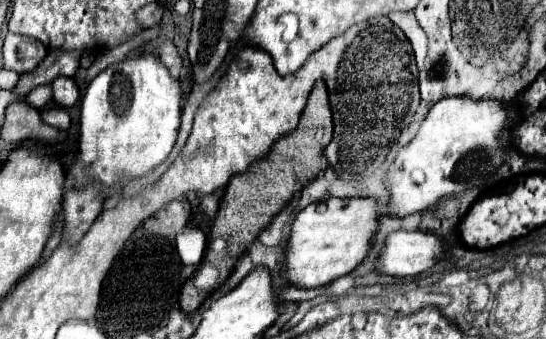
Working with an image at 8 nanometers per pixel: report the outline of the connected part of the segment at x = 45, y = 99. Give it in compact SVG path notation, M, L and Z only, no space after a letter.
M51 85L35 87L35 89L33 89L25 99L27 99L27 103L29 103L29 105L33 105L33 107L37 107L37 109L45 107L45 105L53 99L53 95L51 95Z

